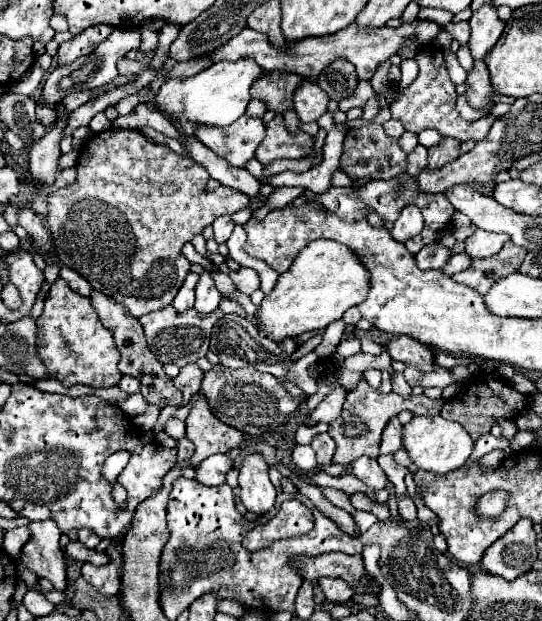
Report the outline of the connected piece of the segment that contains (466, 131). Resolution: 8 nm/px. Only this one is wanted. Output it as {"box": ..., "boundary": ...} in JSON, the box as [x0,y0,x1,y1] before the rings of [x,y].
{"box":[389,45,497,141],"boundary":[[[427,45],[415,55],[415,59],[419,65],[419,75],[407,89],[403,89],[395,97],[395,103],[389,107],[393,119],[399,119],[403,123],[403,127],[407,131],[413,131],[413,133],[421,133],[423,129],[435,129],[441,135],[453,137],[457,141],[467,141],[467,139],[481,141],[481,139],[485,139],[493,121],[497,118],[489,114],[480,118],[479,121],[473,121],[473,123],[461,119],[461,115],[455,109],[455,99],[457,99],[455,83],[451,81],[447,69],[445,69],[443,53],[437,51],[435,45]]]}

